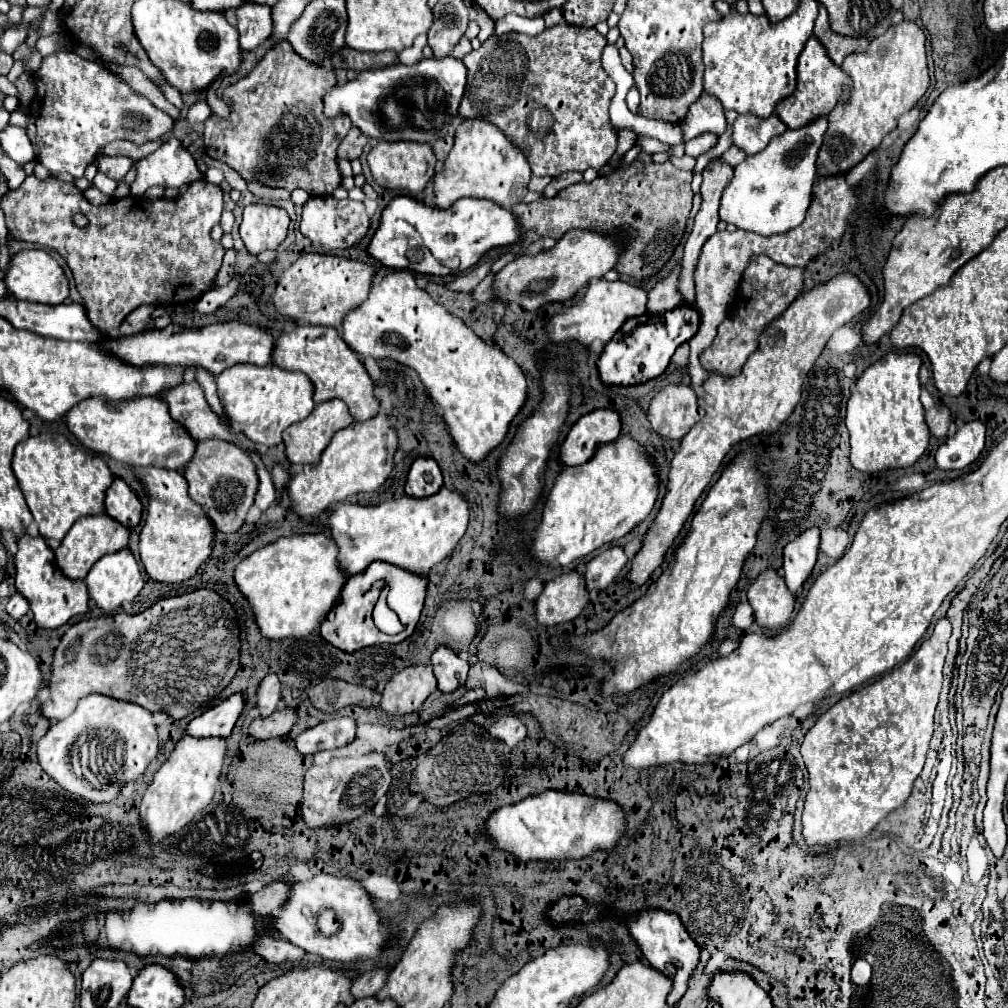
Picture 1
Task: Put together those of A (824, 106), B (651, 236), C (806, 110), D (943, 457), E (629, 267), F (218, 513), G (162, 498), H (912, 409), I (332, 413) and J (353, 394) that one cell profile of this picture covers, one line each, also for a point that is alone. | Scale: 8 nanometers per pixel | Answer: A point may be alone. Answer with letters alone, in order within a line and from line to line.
A C
B E
D
F
G
H
I
J

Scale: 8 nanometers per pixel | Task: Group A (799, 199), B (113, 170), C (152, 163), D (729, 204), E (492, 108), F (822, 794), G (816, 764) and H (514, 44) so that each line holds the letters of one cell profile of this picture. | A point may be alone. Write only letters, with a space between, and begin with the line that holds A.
A D
B
C
E H
F G

